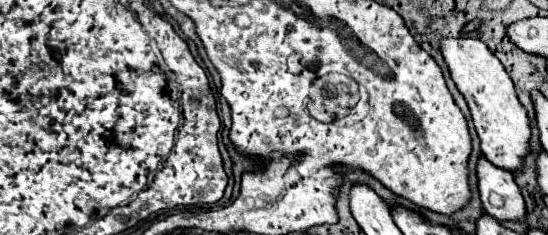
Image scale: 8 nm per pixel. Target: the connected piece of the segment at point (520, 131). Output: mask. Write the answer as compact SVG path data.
M439 36L437 46L441 50L441 56L451 72L457 90L463 94L469 106L485 158L489 158L489 162L493 162L495 166L515 172L521 164L521 158L529 152L531 132L527 110L517 100L513 82L507 76L503 64L479 38Z

